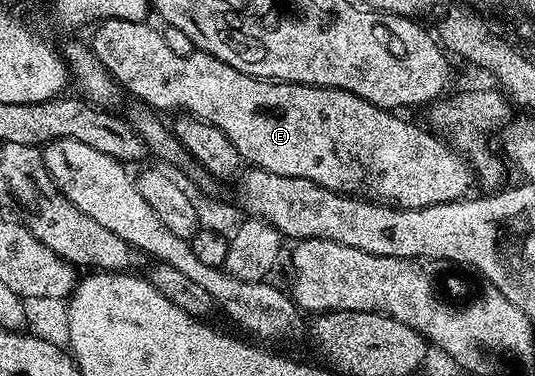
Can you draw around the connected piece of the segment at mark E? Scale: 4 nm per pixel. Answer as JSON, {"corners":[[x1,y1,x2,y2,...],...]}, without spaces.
{"corners":[[112,17,103,20,99,25,102,26,95,31,94,41,92,40,94,54,100,59,102,65,110,72,111,77,114,78,115,82,121,88,123,85,128,92,142,100,139,102,143,106,155,111,178,109,174,111,181,111,183,114,198,117,201,121,207,121,216,127,220,127,220,131,224,131,224,135,228,135,228,139,232,139,232,143,236,147,238,154,242,157,243,162,249,163,251,166,272,171,278,175,312,179,312,183,320,183,320,187,328,187,337,193,347,195,363,193,369,195,371,198,377,199,379,202,393,203,395,206,404,209,423,209,429,205,439,205,440,203,448,203,449,201,461,201,473,190,470,188,473,187,474,181,476,182,476,173,469,160,463,154,459,153,457,149,447,144,441,136,435,135,429,128,426,128,427,130,421,129,420,126,413,125,410,121,405,121,404,118,398,117,402,115,399,115,397,112,376,107,372,103,368,103,364,99,360,99,343,89,325,89,319,85,293,85,290,81,268,81,264,77,244,75,244,71,236,71,236,67,228,67,228,63,224,63,220,59,216,59,212,55,201,51,195,51,188,55,176,55,168,47,165,36,159,31,157,33,150,26,150,23,146,21,129,21,128,19,116,19]]}

